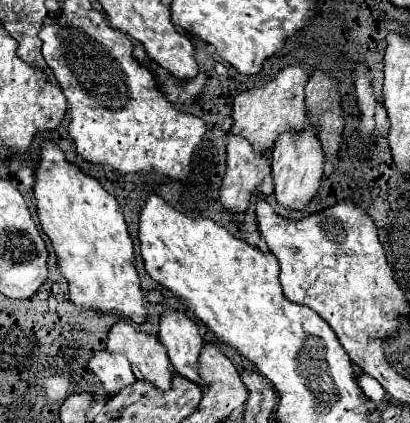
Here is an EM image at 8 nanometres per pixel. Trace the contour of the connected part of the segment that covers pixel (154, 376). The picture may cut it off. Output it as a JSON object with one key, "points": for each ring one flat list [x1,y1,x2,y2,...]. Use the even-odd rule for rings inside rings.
{"points":[[117,319,107,333,107,349,125,353,137,379,149,379,153,385,169,389,173,369,157,335,139,331,127,319]]}

